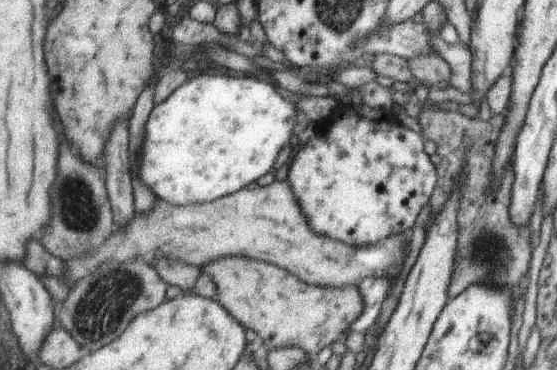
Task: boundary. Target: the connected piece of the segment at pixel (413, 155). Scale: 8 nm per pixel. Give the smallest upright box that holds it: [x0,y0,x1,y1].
[286,103,437,248]

